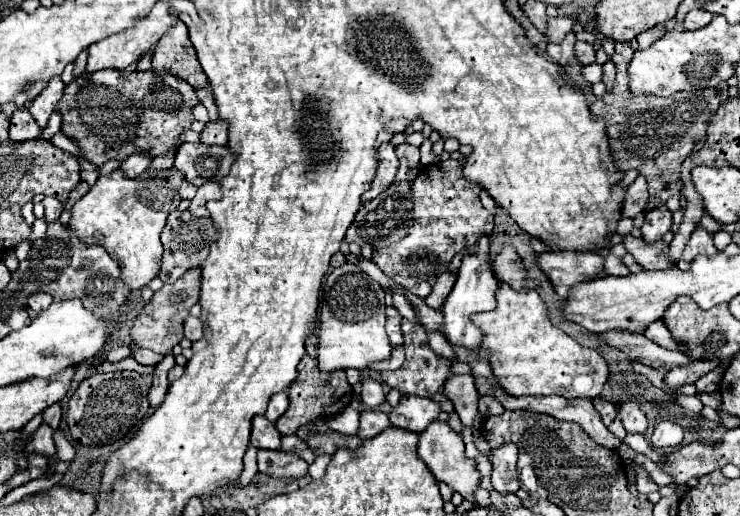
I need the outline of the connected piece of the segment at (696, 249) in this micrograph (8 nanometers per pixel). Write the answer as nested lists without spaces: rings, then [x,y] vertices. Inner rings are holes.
[[[696,228],[692,232],[692,236],[690,236],[690,240],[688,240],[688,244],[686,244],[684,252],[682,252],[682,258],[678,260],[678,268],[688,270],[690,262],[700,254],[704,254],[704,256],[718,254],[718,250],[716,250],[716,246],[712,242],[712,234],[706,232],[704,228]]]

